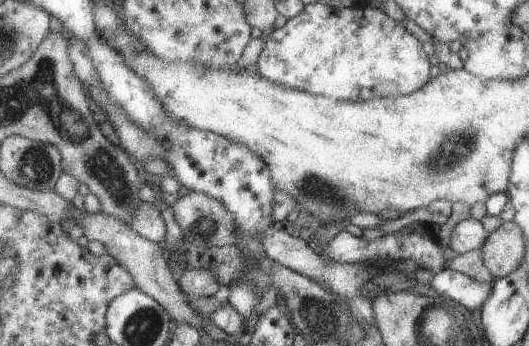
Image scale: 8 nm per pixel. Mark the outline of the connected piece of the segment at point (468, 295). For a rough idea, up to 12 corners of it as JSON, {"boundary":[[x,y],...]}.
{"boundary":[[448,267],[429,285],[473,313],[494,281],[481,283]]}

